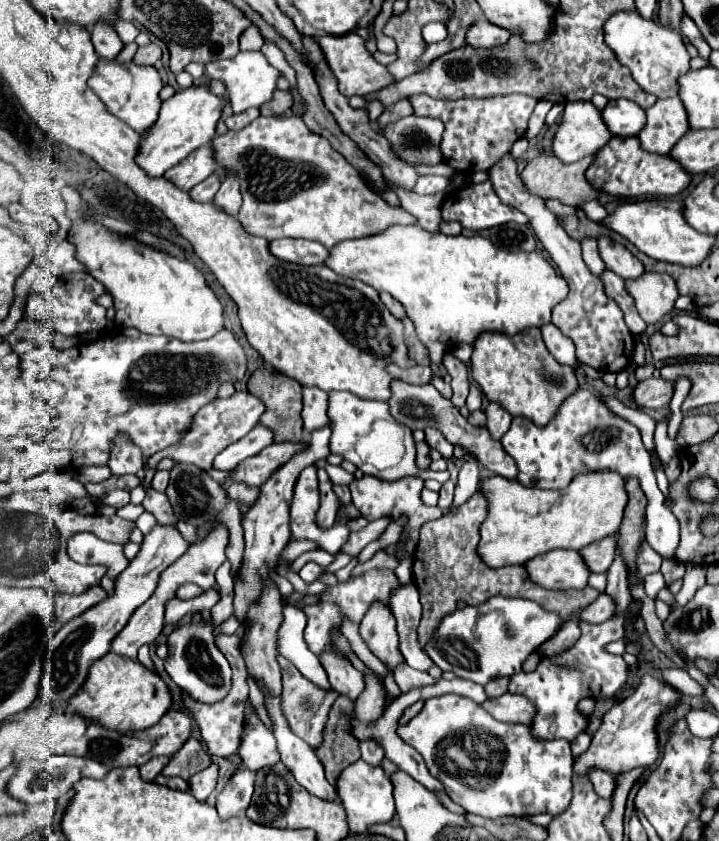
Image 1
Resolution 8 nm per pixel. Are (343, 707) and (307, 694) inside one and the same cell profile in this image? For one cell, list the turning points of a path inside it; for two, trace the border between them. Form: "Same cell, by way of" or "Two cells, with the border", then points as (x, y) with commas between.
Two cells, with the border (316, 749), (323, 742), (323, 733), (328, 721), (329, 711), (340, 694)

